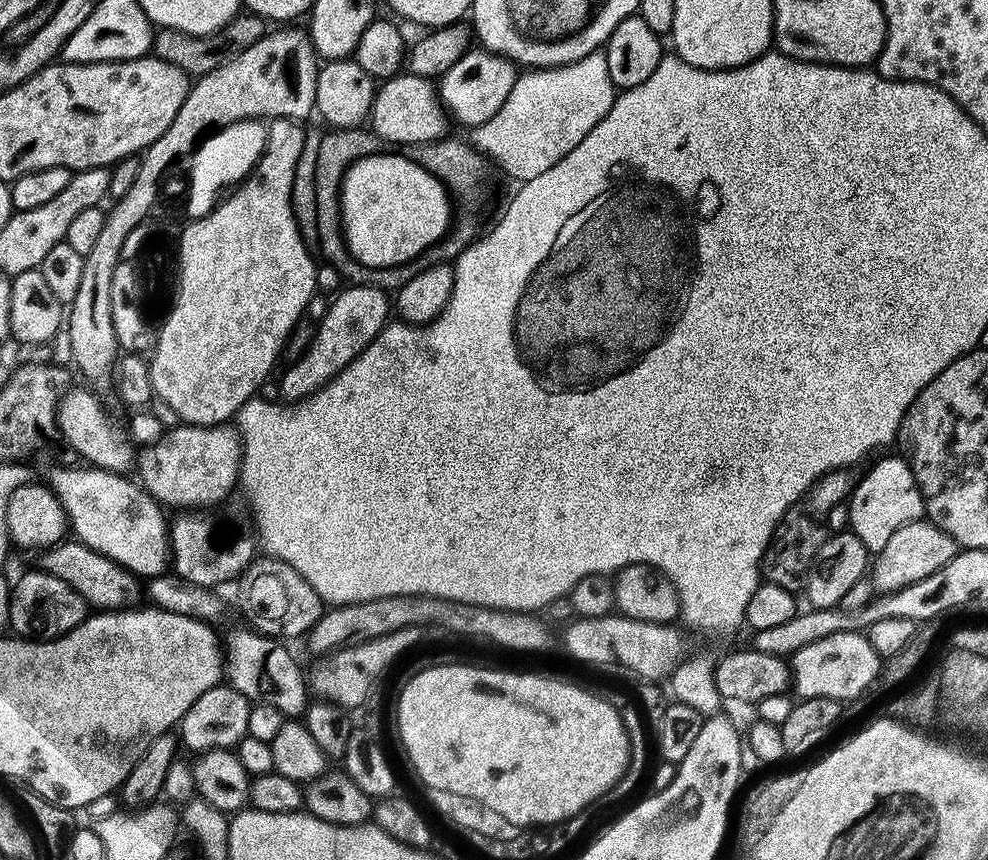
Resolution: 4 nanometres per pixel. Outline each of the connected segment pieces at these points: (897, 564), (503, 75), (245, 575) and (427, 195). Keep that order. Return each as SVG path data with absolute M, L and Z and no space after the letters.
M927 519L915 520L902 526L902 530L898 530L890 537L890 542L886 542L884 549L875 553L874 563L870 568L872 584L880 594L897 592L949 564L957 551L956 540L950 538L950 534Z
M468 50L446 70L438 80L438 95L444 111L453 121L465 124L468 130L482 126L498 114L506 102L518 77L518 68L505 56L498 56L487 50Z
M274 556L257 558L245 572L240 573L240 608L244 616L259 633L275 638L303 637L311 632L320 620L326 605L320 595L286 562Z
M373 154L367 158L366 163L364 160L356 160L346 169L340 188L340 220L345 245L353 258L367 267L386 268L422 256L433 244L445 239L454 220L454 204L444 184L414 161L401 154Z

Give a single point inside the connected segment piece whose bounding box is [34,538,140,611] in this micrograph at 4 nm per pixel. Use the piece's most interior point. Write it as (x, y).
(100, 581)

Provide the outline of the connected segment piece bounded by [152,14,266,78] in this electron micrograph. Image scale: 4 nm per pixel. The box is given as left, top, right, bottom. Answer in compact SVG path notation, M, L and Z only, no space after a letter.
M238 14L229 24L209 36L191 36L182 30L161 28L153 35L152 52L162 62L180 67L190 78L199 78L210 74L210 70L218 70L218 66L238 58L242 50L250 50L250 46L254 46L254 42L261 40L265 34L266 21L263 16Z

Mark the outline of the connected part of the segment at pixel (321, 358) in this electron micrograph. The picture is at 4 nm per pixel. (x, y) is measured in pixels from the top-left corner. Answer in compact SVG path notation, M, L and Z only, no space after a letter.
M354 284L336 292L332 301L334 302L329 306L328 313L320 320L320 329L317 330L316 337L313 338L312 345L308 348L308 353L297 364L290 365L280 380L280 392L285 396L283 397L285 401L305 400L307 396L314 395L322 385L331 382L347 364L354 362L354 358L358 358L358 354L362 354L362 350L366 350L368 343L384 329L385 324L389 323L390 296L387 291L380 288Z

